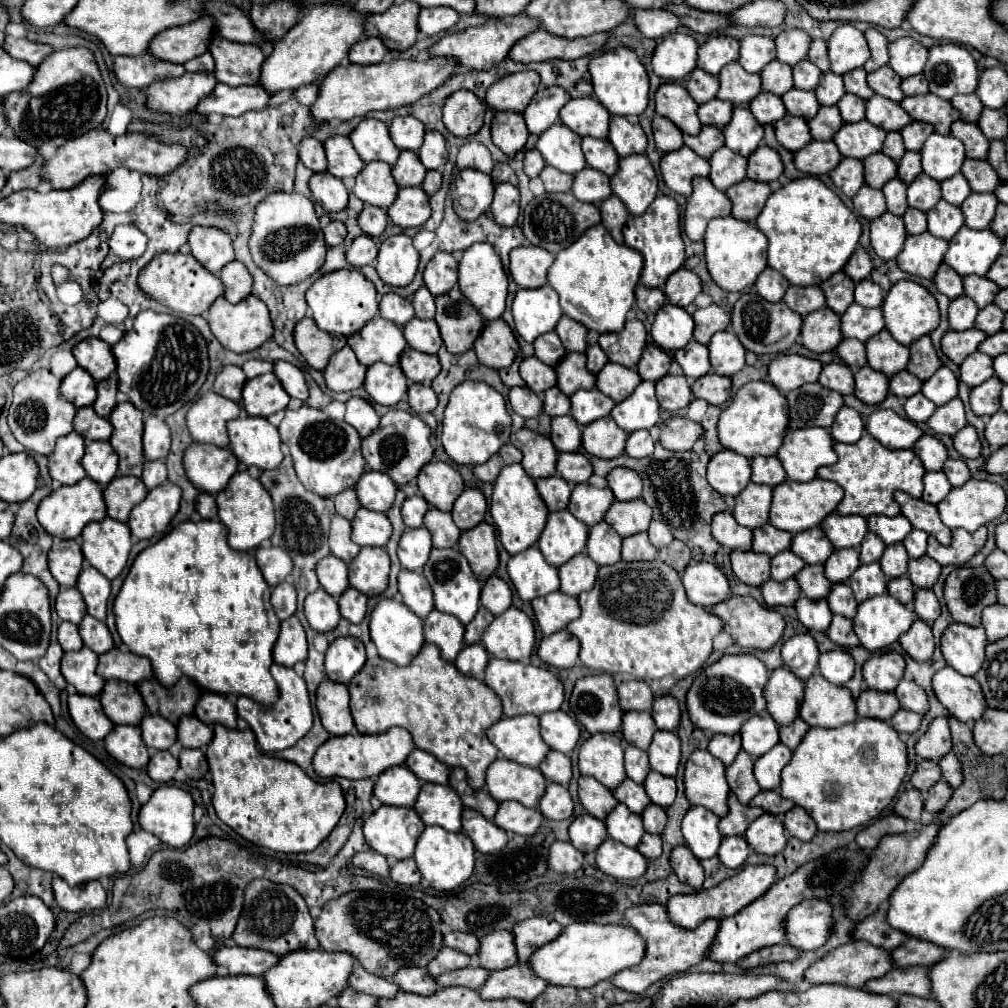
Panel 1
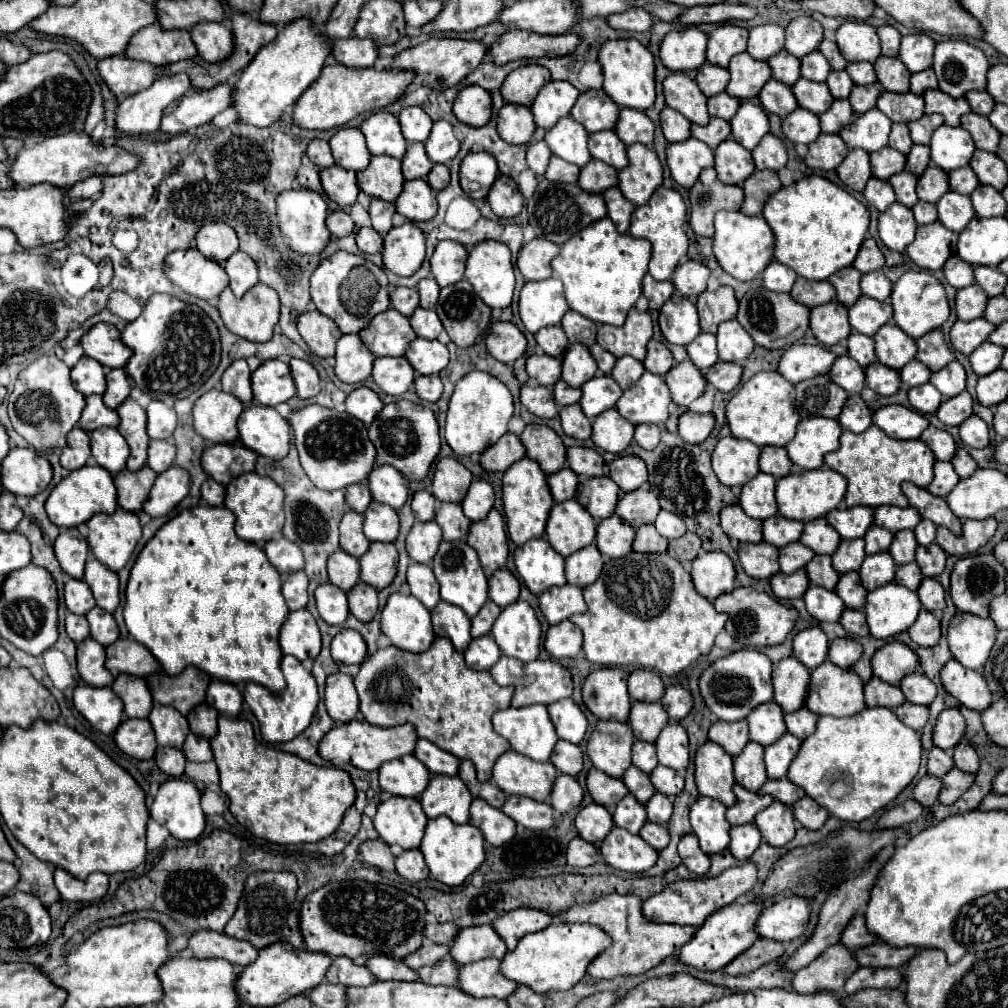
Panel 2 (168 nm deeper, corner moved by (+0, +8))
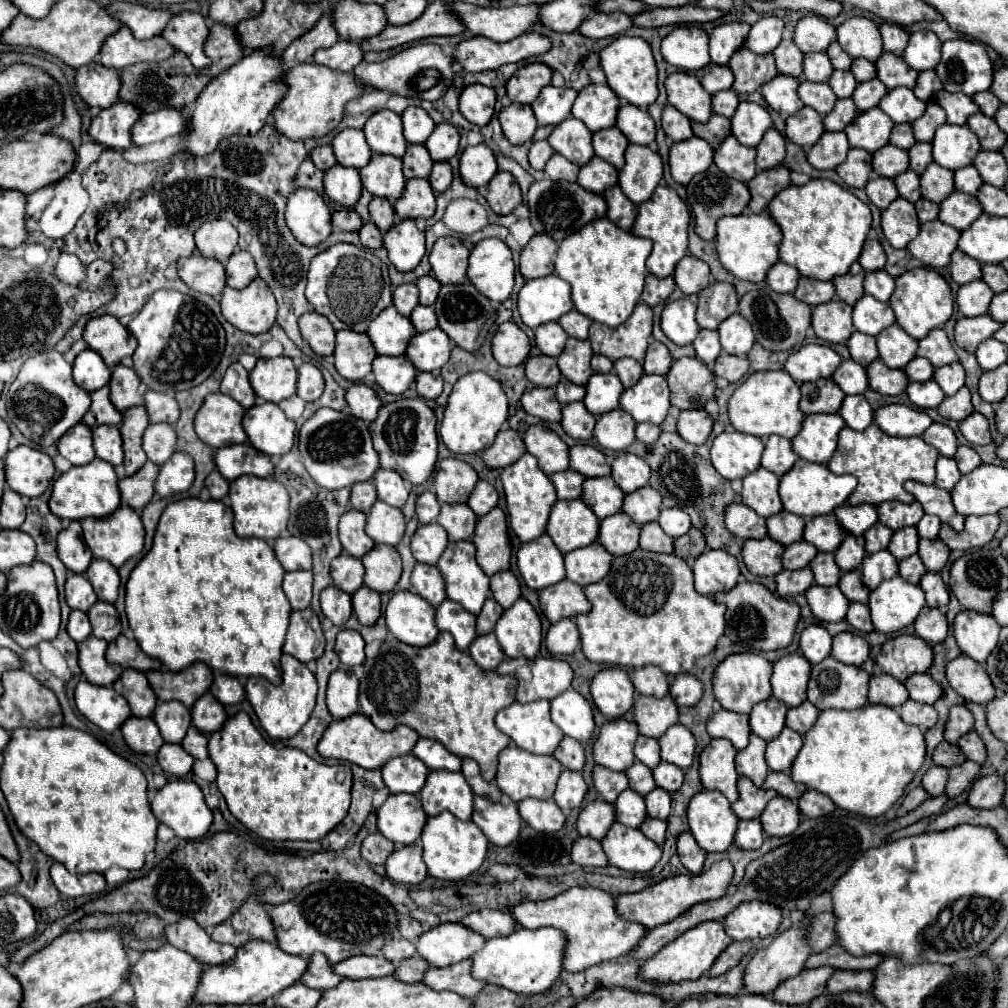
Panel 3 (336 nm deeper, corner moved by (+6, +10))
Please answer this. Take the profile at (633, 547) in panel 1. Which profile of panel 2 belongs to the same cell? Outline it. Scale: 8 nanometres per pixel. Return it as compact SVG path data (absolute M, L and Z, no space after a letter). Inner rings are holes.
M646 524L636 530L636 538L632 544L634 552L666 552L666 538L662 538L652 524Z

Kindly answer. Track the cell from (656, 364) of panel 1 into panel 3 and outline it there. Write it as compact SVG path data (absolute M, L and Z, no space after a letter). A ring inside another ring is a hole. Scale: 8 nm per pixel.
M652 340L650 346L648 346L648 352L646 352L646 358L644 358L644 372L666 376L670 366L672 366L672 360L674 358L670 356L668 348L662 342Z

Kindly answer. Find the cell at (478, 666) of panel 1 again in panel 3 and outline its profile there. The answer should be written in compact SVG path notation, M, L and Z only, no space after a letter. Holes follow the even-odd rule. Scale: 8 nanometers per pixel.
M494 632L478 636L476 642L472 642L468 652L482 670L496 670L496 666L504 660L502 646L498 644Z

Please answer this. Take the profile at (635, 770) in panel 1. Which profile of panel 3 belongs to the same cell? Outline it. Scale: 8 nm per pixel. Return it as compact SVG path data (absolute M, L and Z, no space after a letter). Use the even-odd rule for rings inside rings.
M638 736L634 754L640 762L644 762L648 768L656 768L660 764L660 746L656 738L648 738L648 736Z

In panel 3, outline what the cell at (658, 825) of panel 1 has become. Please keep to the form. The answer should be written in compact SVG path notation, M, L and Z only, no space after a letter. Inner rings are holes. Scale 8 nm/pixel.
M654 788L646 796L646 808L648 808L648 816L666 820L670 814L670 794L662 788Z

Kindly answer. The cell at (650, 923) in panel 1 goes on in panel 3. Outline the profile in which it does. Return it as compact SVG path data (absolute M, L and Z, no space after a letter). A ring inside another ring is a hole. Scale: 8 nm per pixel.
M570 888L550 900L520 902L510 908L510 914L516 920L516 924L522 928L552 926L562 930L566 938L562 966L568 972L580 972L594 964L616 960L628 954L628 950L632 950L632 946L636 946L636 942L646 934L644 926L618 918L614 908L614 898L604 890L596 890L596 888Z

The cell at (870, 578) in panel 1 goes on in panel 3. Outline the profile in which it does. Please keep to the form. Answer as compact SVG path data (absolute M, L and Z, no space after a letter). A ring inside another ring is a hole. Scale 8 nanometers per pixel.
M888 550L870 554L862 562L862 580L870 590L878 588L880 582L894 578L896 574L898 574L898 560Z

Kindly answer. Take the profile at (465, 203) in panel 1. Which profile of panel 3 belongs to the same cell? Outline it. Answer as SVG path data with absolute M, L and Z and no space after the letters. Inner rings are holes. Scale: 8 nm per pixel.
M486 144L468 146L462 152L460 176L466 186L484 190L496 172L496 156Z

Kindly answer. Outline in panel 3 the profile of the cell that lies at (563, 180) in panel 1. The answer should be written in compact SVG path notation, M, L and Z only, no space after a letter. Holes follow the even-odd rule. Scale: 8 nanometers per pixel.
M554 154L554 156L548 160L546 168L544 168L544 172L546 172L548 178L552 178L552 180L568 180L568 182L576 182L578 170L580 170L580 168L578 168L576 164L572 164L570 160L566 160L566 158L560 156L560 154Z

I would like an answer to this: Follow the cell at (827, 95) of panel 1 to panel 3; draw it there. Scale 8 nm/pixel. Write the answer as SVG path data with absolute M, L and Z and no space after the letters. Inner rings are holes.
M834 70L828 84L832 86L832 90L836 92L838 98L850 98L858 86L858 82L850 70Z

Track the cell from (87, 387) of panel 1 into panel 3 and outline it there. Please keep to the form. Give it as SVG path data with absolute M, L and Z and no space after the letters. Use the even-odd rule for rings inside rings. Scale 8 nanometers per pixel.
M86 348L84 352L80 352L74 360L74 382L78 386L84 386L84 390L94 392L100 390L102 386L106 386L110 382L112 370L104 364L104 360L100 358L98 352Z

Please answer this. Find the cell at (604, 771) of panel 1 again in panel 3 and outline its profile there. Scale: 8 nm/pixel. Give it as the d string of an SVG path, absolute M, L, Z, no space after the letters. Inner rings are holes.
M624 718L602 726L594 742L594 760L600 766L612 770L626 770L634 764L634 744L638 738L638 726ZM618 764L618 766L612 766Z

